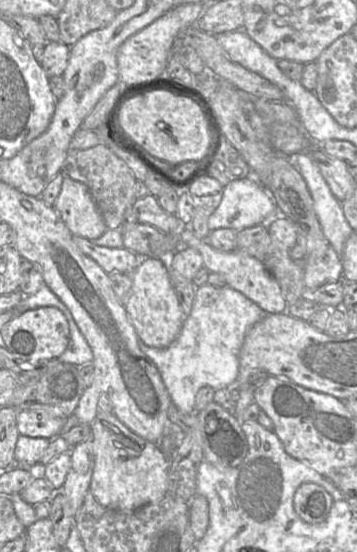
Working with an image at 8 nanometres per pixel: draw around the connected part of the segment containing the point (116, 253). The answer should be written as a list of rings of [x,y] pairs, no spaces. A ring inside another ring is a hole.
[[[73,235],[73,242],[87,256],[95,260],[105,272],[132,274],[140,263],[140,257],[127,248],[109,248],[95,245],[90,239]]]

